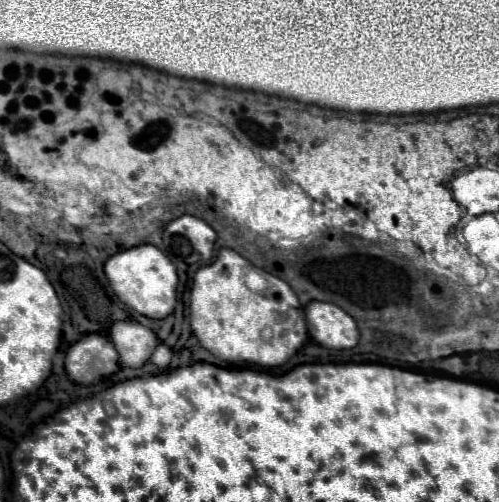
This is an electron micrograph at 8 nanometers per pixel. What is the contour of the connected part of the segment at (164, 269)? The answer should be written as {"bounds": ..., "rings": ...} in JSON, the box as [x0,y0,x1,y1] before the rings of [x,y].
{"bounds":[105,245,177,319],"rings":[[[139,245],[115,253],[105,263],[105,275],[115,295],[133,311],[149,319],[165,319],[173,313],[177,295],[177,271],[175,265],[155,245]]]}

